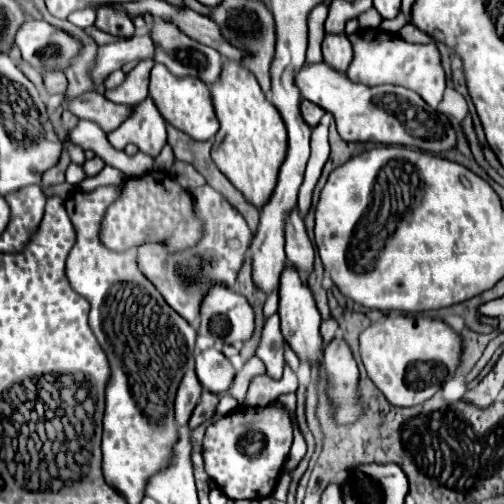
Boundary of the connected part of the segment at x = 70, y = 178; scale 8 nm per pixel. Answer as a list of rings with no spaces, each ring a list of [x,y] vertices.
[[[72,162],[72,164],[68,166],[68,170],[66,170],[66,182],[72,184],[72,186],[76,186],[76,184],[80,184],[84,178],[86,178],[86,176],[84,176],[82,166],[76,166],[76,164]]]

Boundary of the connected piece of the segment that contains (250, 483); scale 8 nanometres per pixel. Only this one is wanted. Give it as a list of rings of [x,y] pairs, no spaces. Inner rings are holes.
[[[278,406],[236,410],[214,420],[204,434],[204,470],[230,500],[262,500],[274,492],[284,460],[292,446],[292,422]]]

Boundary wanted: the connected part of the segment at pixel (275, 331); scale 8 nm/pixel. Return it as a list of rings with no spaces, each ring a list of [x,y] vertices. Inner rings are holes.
[[[270,316],[262,328],[262,338],[256,348],[256,356],[264,362],[268,376],[280,378],[284,368],[284,338],[280,334],[278,316]]]

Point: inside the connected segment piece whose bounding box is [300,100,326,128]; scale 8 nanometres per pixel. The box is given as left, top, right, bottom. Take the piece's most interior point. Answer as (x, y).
(312, 113)

